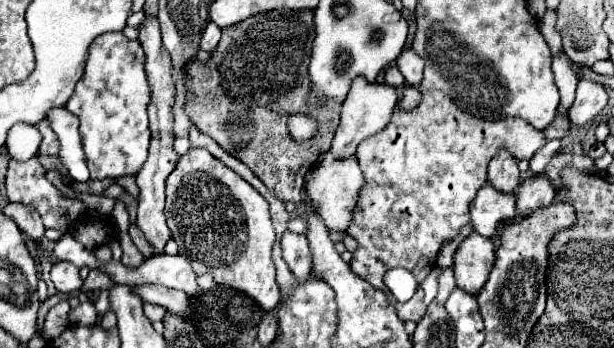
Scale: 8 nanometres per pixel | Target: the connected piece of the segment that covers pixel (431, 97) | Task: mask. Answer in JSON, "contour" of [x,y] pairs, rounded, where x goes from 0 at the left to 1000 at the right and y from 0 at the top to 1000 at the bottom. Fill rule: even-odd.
{"contour":[[[691,261],[684,302],[668,319],[655,313],[651,290],[648,290],[635,353],[612,388],[593,399],[580,434],[580,457],[586,468],[596,526],[590,537],[583,595],[577,595],[577,606],[573,606],[573,641],[567,647],[567,675],[573,675],[583,698],[583,716],[573,727],[570,773],[583,796],[599,807],[606,825],[625,836],[655,922],[681,928],[694,899],[691,830],[684,825],[684,813],[710,767],[710,733],[713,733],[720,698],[739,687],[746,675],[746,664],[765,641],[765,635],[759,635],[762,589],[775,566],[775,549],[792,526],[792,486],[795,486],[798,457],[808,445],[808,434],[824,428],[844,463],[866,457],[866,445],[879,422],[886,422],[899,399],[915,399],[925,382],[925,371],[928,371],[928,353],[912,330],[906,330],[906,342],[883,376],[870,371],[847,336],[785,348],[785,342],[752,319],[749,307],[743,307],[743,296],[720,261]],[[642,767],[664,773],[681,807],[681,830],[678,830],[674,853],[661,871],[648,871],[638,853],[635,830],[622,807],[625,784]]]}

